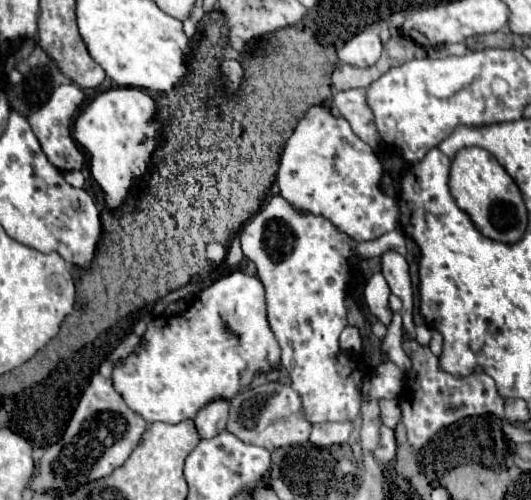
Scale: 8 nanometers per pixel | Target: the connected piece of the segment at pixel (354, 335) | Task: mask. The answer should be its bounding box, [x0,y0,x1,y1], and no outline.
[341,325,361,351]

